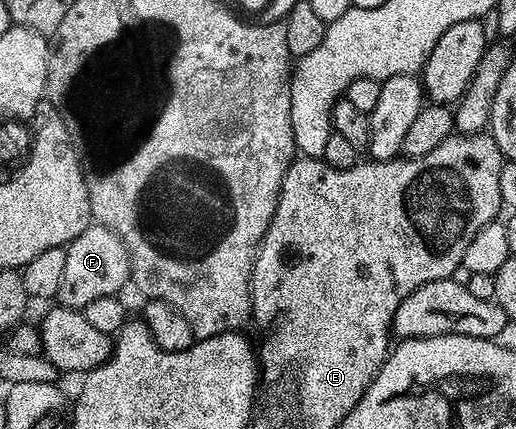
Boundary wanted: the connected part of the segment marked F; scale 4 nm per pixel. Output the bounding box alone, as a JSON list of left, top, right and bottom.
[55,223,130,310]

